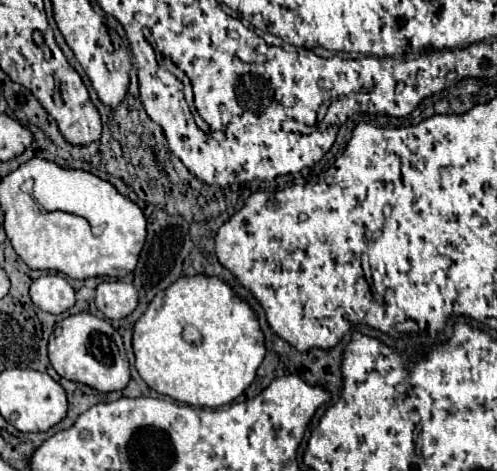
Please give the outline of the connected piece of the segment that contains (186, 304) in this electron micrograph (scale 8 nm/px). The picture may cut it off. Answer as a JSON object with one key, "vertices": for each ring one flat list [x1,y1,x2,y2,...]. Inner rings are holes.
{"vertices":[[185,276,165,288,159,298,153,298,143,316,135,322,133,354,139,376,155,392,171,396,173,400,183,404,217,408,223,404,231,404,249,388,249,384,255,380,259,364,263,362,265,346,263,332,253,310,243,300,237,300,233,290,223,280,209,276],[187,324,191,324,201,334,201,344,189,344,183,338,183,330]]}

